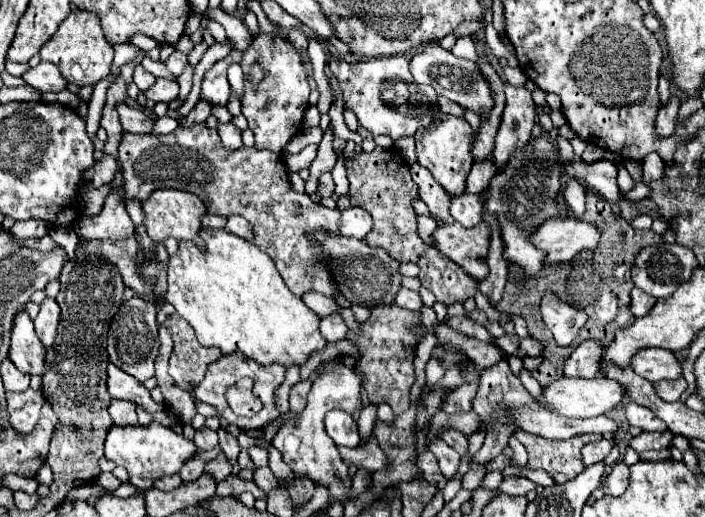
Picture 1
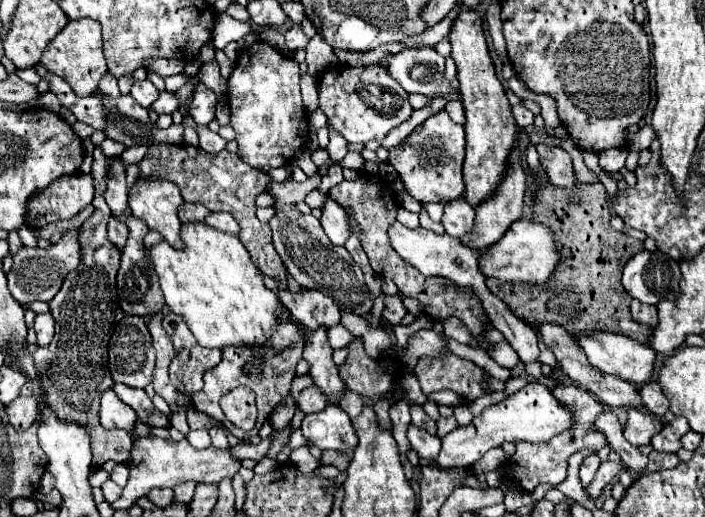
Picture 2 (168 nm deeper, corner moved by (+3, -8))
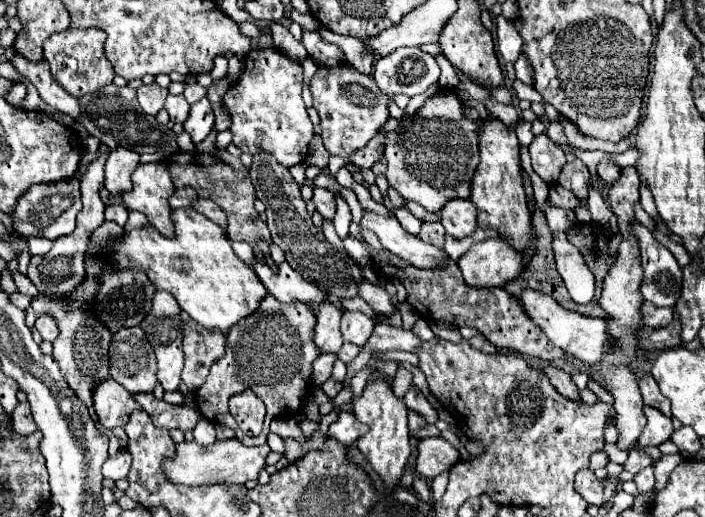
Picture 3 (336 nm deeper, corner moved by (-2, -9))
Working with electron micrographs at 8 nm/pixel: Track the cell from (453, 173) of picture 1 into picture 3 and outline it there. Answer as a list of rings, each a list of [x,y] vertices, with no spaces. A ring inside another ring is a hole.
[[[440,90],[436,96],[432,96],[432,100],[426,100],[416,114],[404,116],[404,122],[398,128],[398,132],[390,132],[386,136],[384,156],[388,160],[386,178],[390,186],[394,186],[404,200],[414,200],[428,212],[438,214],[444,208],[444,204],[452,198],[470,196],[470,182],[478,166],[478,124],[464,118],[462,102],[456,98],[452,90]]]

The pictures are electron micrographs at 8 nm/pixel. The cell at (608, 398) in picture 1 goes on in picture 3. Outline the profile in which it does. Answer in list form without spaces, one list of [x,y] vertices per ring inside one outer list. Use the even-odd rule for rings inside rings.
[[[422,438],[418,444],[418,474],[432,480],[434,476],[442,474],[444,470],[450,470],[460,460],[458,450],[444,440],[438,438]]]

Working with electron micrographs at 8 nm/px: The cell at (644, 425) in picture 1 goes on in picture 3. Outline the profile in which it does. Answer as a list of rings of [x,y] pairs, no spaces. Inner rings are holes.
[[[644,406],[644,416],[646,426],[638,438],[638,444],[644,448],[644,446],[660,446],[662,442],[666,442],[674,430],[672,420],[652,406]]]

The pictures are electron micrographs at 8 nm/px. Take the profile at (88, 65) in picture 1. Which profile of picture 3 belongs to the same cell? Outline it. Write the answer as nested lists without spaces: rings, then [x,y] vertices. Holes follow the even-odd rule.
[[[68,28],[64,32],[52,34],[44,42],[44,60],[48,60],[54,80],[62,84],[68,94],[82,98],[84,94],[96,92],[112,82],[114,70],[104,54],[104,40],[106,34],[98,28]]]

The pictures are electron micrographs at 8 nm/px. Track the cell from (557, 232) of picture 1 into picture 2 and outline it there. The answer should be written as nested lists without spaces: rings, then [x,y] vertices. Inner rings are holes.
[[[519,219],[515,221],[507,233],[491,247],[481,251],[479,255],[479,269],[485,277],[495,277],[503,283],[545,283],[547,277],[555,271],[555,265],[559,261],[559,251],[555,247],[555,241],[551,237],[551,231],[539,223]]]

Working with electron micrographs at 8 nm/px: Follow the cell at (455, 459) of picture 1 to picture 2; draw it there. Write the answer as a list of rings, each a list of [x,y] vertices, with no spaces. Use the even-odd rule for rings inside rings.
[[[411,425],[407,437],[411,441],[411,447],[419,453],[419,457],[431,459],[435,453],[439,453],[439,439],[435,435],[429,435],[427,431],[421,431],[415,425]]]

